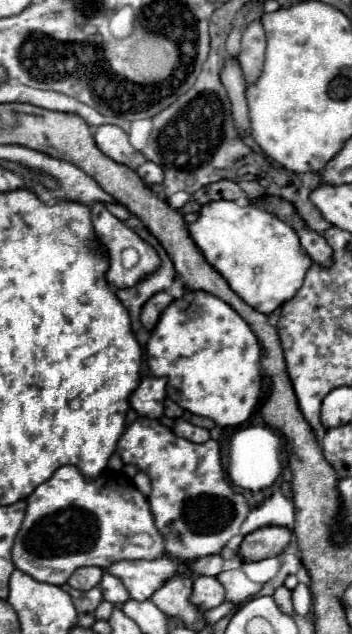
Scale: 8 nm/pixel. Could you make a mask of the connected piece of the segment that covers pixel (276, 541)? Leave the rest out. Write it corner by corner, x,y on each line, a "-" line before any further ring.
265,526
247,534
239,546
243,560
263,560
281,554
293,538
293,532
285,526

